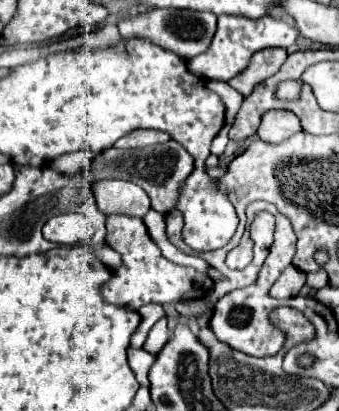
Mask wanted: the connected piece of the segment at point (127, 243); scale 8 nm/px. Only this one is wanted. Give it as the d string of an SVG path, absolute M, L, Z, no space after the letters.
M110 215L106 218L106 242L111 248L115 248L121 258L123 266L113 272L111 280L101 286L105 302L113 302L117 306L127 308L141 308L149 302L179 302L195 296L195 270L187 266L173 264L171 260L163 258L159 246L151 240L147 234L147 228L143 220L126 215Z

